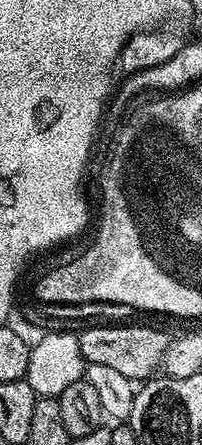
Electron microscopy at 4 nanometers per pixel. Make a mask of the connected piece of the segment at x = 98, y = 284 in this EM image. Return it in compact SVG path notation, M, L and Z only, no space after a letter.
M109 202L109 210L99 210L99 220L101 223L97 226L97 235L94 236L93 243L78 258L73 258L70 262L65 262L62 266L47 271L38 280L36 301L51 304L87 304L88 301L111 301L112 304L131 305L137 312L150 310L151 313L158 314L158 316L165 316L168 310L181 310L181 306L185 306L185 290L181 290L181 286L173 286L173 282L169 282L169 278L165 278L165 274L157 274L157 266L153 266L153 262L149 262L149 259L145 258L145 254L141 254L141 246L137 246L137 234L133 234L133 222L129 222L129 214L125 214L125 210L117 210L117 202Z

